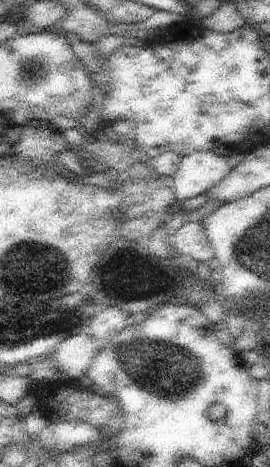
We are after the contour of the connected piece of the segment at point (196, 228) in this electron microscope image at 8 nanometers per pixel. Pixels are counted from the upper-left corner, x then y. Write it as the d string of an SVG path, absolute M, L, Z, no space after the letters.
M190 220L171 235L172 245L185 258L206 263L214 257L214 250L207 238L205 225L200 220Z

